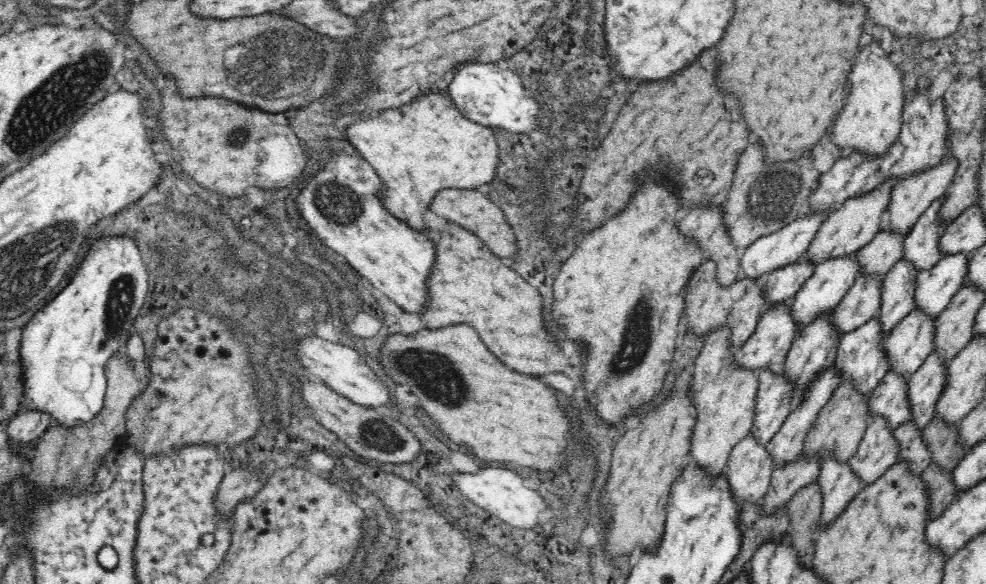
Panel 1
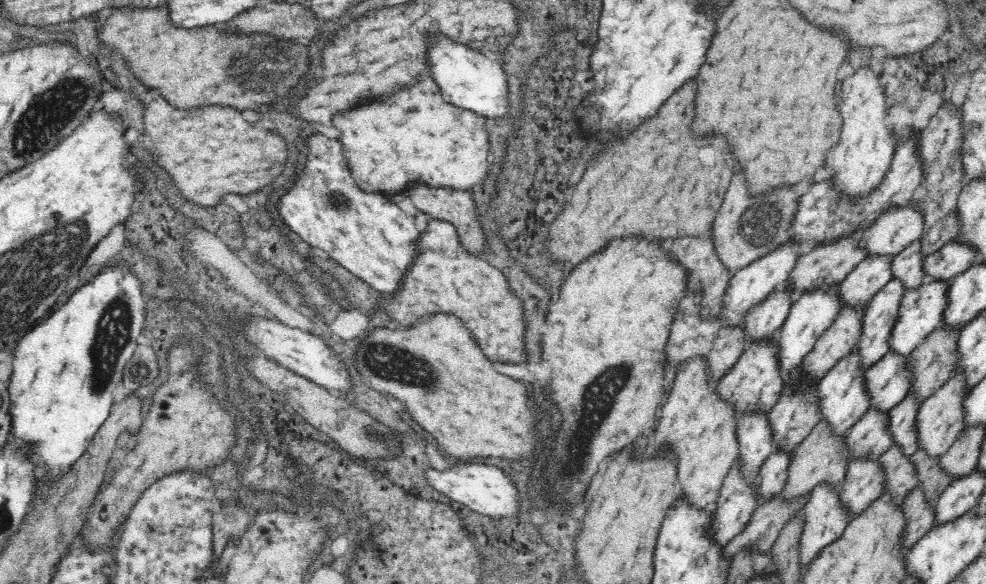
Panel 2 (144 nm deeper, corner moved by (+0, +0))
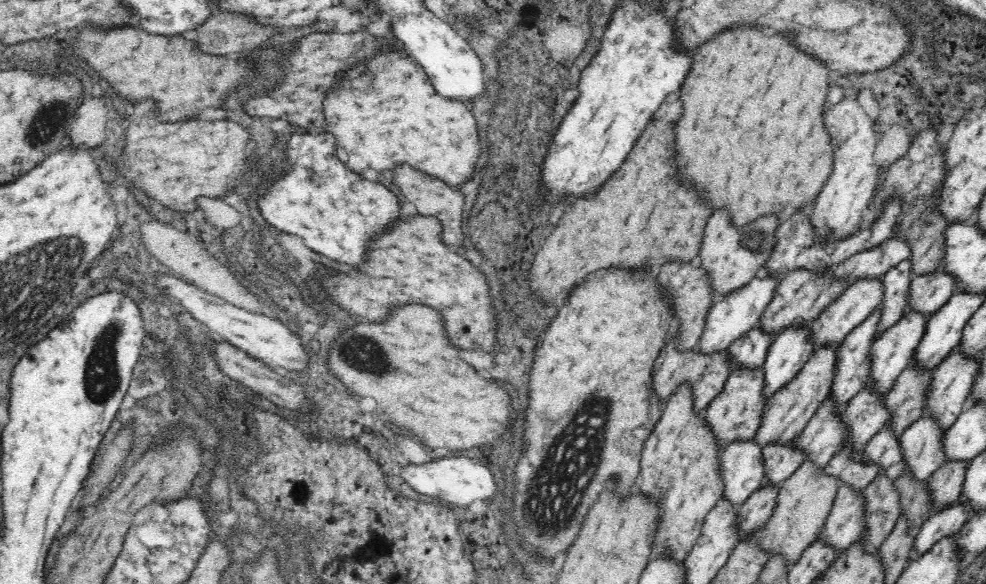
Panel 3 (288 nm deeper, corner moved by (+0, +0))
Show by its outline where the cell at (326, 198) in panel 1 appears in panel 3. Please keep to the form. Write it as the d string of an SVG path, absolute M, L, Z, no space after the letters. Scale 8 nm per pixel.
M328 132L292 134L286 152L292 174L284 174L260 198L262 216L274 228L300 236L312 252L348 266L360 266L370 240L384 230L396 230L396 224L402 222L398 218L398 198L376 180L362 180L358 174L352 174L338 154L336 138Z

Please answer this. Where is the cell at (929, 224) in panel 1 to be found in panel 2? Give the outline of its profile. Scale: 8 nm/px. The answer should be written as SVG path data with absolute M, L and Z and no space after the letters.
M922 236L912 240L902 252L892 256L892 274L902 278L906 290L920 286L920 282L928 280L928 274L924 272L924 260L926 254L922 252Z

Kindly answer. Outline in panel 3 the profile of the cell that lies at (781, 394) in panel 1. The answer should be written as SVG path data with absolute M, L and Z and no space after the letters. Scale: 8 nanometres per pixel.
M756 438L730 440L720 454L724 470L724 496L740 506L754 490L766 484L762 444Z

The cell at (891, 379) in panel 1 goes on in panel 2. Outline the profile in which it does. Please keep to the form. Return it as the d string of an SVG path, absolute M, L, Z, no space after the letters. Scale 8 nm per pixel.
M870 406L864 416L848 430L846 440L852 450L850 462L864 454L880 458L894 444L894 434L890 430L890 410Z

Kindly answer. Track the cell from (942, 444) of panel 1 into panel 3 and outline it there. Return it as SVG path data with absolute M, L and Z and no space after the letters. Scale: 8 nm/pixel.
M906 470L894 480L896 488L900 488L902 496L902 514L908 516L910 524L916 526L916 530L926 524L926 520L936 510L936 498L932 494L932 488L926 478L916 478L914 470Z

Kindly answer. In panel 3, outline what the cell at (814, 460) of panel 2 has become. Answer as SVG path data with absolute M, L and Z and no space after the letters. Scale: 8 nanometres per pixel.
M808 454L800 466L780 484L780 496L778 496L778 506L774 508L772 518L768 524L762 528L760 534L760 548L776 554L782 552L788 564L792 566L804 548L814 542L820 532L826 526L826 520L834 508L838 490L842 486L842 478L828 472L824 466L818 466L816 460Z

